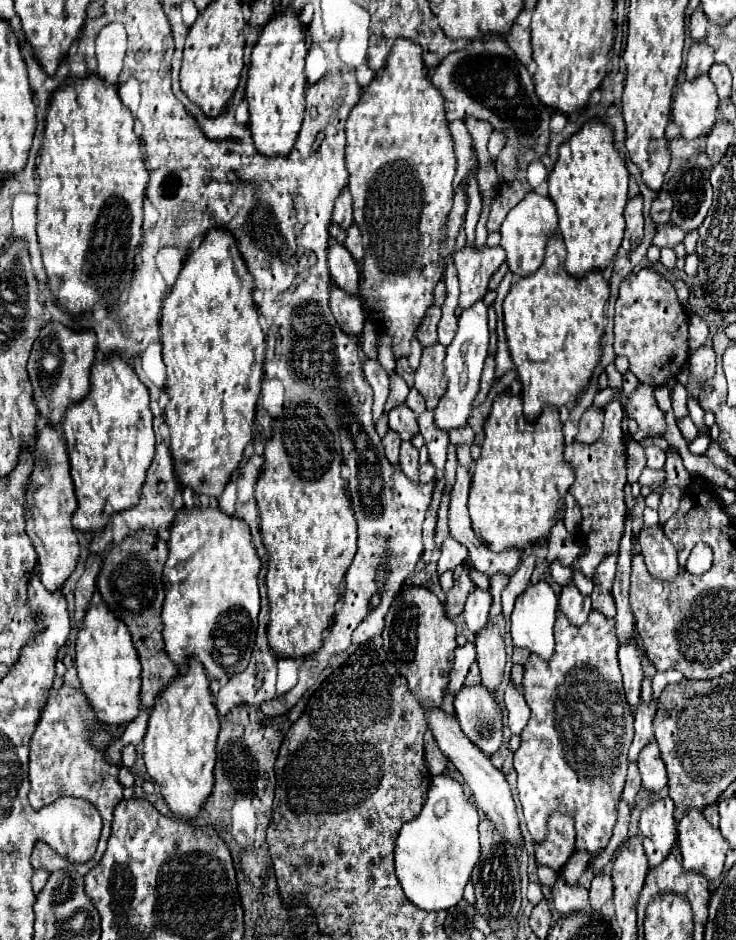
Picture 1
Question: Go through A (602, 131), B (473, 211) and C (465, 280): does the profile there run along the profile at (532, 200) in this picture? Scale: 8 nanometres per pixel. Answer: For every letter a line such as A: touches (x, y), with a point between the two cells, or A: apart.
A: touches (556, 213)
B: apart
C: touches (504, 251)

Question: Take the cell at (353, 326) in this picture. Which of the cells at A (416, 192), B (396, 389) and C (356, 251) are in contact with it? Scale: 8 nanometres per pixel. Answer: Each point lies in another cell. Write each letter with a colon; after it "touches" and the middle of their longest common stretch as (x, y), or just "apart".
A: touches (363, 300)
B: apart
C: apart

